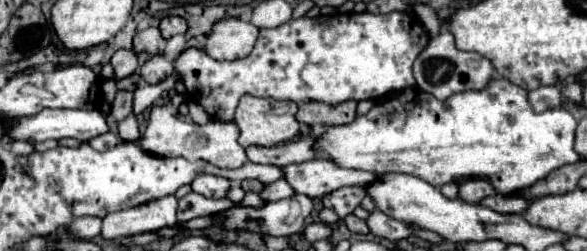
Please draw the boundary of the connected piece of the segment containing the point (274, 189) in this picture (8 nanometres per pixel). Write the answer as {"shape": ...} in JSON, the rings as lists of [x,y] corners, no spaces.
{"shape":[[[285,180],[265,184],[265,186],[263,186],[263,190],[259,192],[259,196],[261,196],[265,202],[271,202],[271,200],[283,200],[283,198],[291,198],[293,194],[295,194],[295,192],[291,190],[291,186],[289,186]]]}

